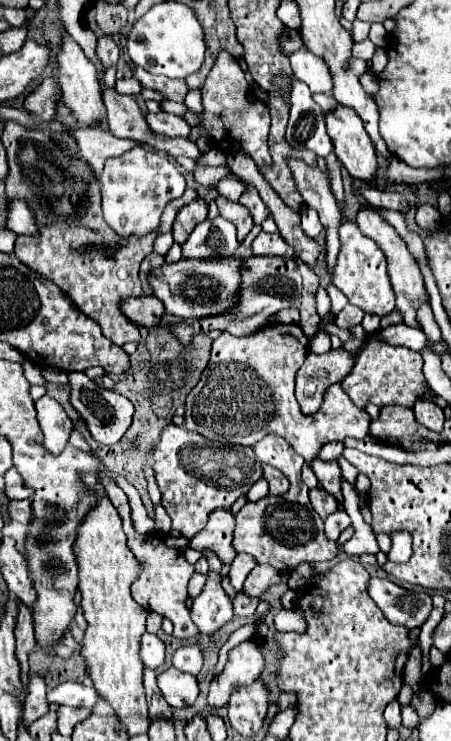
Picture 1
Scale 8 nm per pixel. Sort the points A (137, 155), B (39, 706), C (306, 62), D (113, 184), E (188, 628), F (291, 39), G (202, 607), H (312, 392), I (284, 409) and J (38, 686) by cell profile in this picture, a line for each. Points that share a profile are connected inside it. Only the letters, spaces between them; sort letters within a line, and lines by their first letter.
A D
B J
C
E
F
G
H
I

